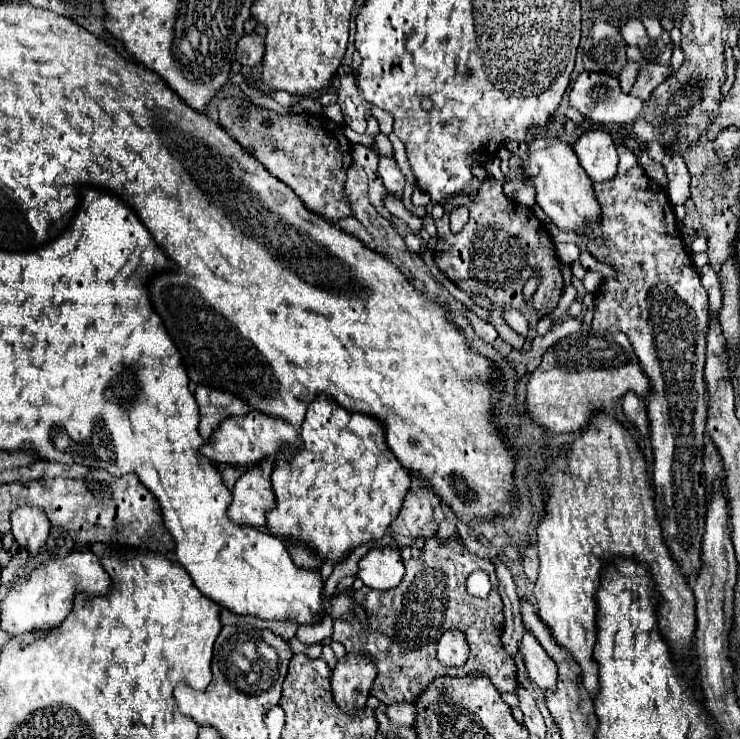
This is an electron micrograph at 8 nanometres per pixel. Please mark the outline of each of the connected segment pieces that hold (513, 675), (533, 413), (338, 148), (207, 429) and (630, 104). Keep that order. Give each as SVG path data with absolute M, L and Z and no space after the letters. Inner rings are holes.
M429 538L425 544L423 544L423 548L421 548L421 556L419 558L411 558L411 560L407 560L405 562L405 568L407 568L407 572L405 572L405 578L401 580L401 584L397 586L397 588L393 588L393 590L385 590L385 592L381 592L381 590L373 590L373 588L367 588L367 586L363 586L361 590L357 590L355 594L353 594L353 600L365 610L365 614L367 614L367 620L365 622L359 622L359 620L351 620L351 618L335 618L333 620L333 640L335 642L341 642L343 646L345 646L345 650L347 652L363 652L363 654L369 654L369 656L373 656L373 662L375 662L375 666L377 666L377 678L375 678L375 682L373 682L373 688L371 688L371 696L375 696L379 702L383 702L383 704L397 704L397 702L403 702L403 700L415 700L419 694L421 694L421 690L433 680L433 678L439 678L439 676L445 676L445 674L455 674L455 672L459 672L459 676L465 676L465 674L469 674L471 670L477 670L477 672L485 672L485 674L489 674L489 678L491 678L491 682L493 682L493 686L499 690L499 692L513 692L515 690L515 686L517 686L517 670L515 670L515 662L513 662L513 658L503 650L503 646L501 646L501 634L499 634L499 626L503 624L503 602L501 602L501 596L499 596L499 592L497 592L497 586L499 586L499 582L497 582L497 578L495 578L495 566L489 562L489 580L491 580L491 592L489 592L489 596L483 600L483 598L475 598L475 596L471 596L471 594L467 594L465 592L465 580L467 580L467 576L473 572L473 570L481 570L483 568L483 564L487 564L487 562L481 562L481 560L485 560L485 558L481 558L481 556L477 556L477 554L471 554L465 546L463 546L463 542L459 542L457 538L447 538L447 540L437 540L437 538ZM449 628L457 628L457 630L461 630L461 632L465 632L465 638L467 638L467 644L469 644L469 658L467 658L467 662L465 662L465 666L461 666L461 668L447 668L447 666L443 666L437 658L435 658L435 648L437 648L437 640L441 638L441 634L445 632L445 630L449 630Z
M581 330L577 334L571 334L569 338L563 338L561 342L553 344L545 354L537 370L529 376L527 382L527 400L525 408L535 424L541 428L553 432L553 434L563 434L563 432L579 432L583 426L593 416L593 410L601 410L607 406L607 402L617 402L625 396L625 392L635 390L639 398L647 398L649 394L649 380L645 378L645 372L641 370L637 356L633 354L633 348L629 346L629 340L625 334L615 332L615 334L595 334L593 330Z
M233 98L219 100L217 108L219 126L225 128L229 136L233 134L233 138L245 150L249 150L275 178L293 188L293 192L313 214L321 214L333 224L337 224L341 218L353 216L351 204L343 192L347 178L345 174L351 166L353 144L347 140L341 124L323 114L277 114L251 102L237 102ZM261 118L269 118L271 126L265 128Z
M197 386L195 398L201 410L201 424L199 424L199 434L207 440L215 426L219 426L225 418L229 416L241 416L247 414L251 408L245 400L239 396L225 392L225 390L213 390L207 386Z
M581 72L573 84L573 90L571 90L571 106L577 108L585 118L589 120L595 120L595 122L603 122L603 124L611 124L611 122L617 122L617 124L631 124L639 114L641 114L641 106L643 102L629 96L629 94L623 94L621 88L619 88L619 80L609 76L609 74L603 74L603 72Z

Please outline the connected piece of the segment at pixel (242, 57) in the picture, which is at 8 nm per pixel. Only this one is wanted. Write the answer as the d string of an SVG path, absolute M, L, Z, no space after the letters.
M251 32L251 34L245 34L245 36L241 38L241 42L237 44L235 58L237 58L237 62L241 62L243 66L253 68L253 66L261 64L263 54L265 54L265 40L263 40L263 36Z

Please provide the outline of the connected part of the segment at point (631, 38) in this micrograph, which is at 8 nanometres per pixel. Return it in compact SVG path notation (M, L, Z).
M629 20L629 22L625 22L625 24L621 26L621 36L623 36L623 40L625 40L627 44L639 46L639 48L643 48L643 50L647 50L649 44L651 44L651 40L649 40L649 36L647 36L647 32L645 32L645 26L643 26L639 20Z

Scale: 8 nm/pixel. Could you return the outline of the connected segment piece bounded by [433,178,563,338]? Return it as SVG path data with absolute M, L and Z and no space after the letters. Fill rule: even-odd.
M495 178L483 180L479 194L469 202L469 210L469 222L457 234L449 230L449 214L435 220L437 246L433 250L433 258L437 268L469 296L481 294L489 298L497 312L501 312L505 304L521 310L529 320L529 338L535 338L537 322L557 306L563 294L563 276L555 254L555 244L545 224L535 218L531 208L507 198L503 184ZM537 270L545 274L545 280L539 284L533 300L525 302L521 298L521 288Z

